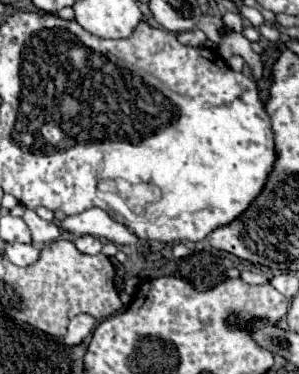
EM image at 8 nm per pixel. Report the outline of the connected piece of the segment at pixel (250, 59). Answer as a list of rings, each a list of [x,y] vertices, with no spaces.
[[[225,26],[219,28],[219,34],[221,34],[221,42],[217,44],[217,52],[219,52],[225,60],[229,60],[229,58],[235,56],[235,54],[241,56],[241,58],[251,66],[251,70],[253,70],[253,74],[255,74],[255,80],[261,78],[261,72],[263,72],[261,58],[259,58],[259,54],[253,52],[251,42],[249,42],[241,32],[235,32],[235,30],[225,32]]]

